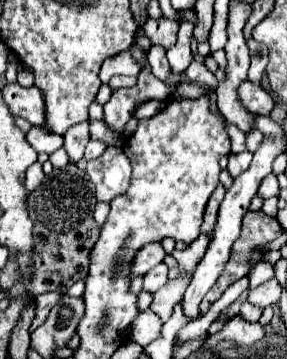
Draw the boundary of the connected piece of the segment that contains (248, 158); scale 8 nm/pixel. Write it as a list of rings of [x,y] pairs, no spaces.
[[[248,151],[236,153],[236,155],[230,153],[228,155],[228,173],[232,177],[238,177],[240,173],[244,173],[250,167],[250,163],[252,163],[252,153],[248,153]]]

